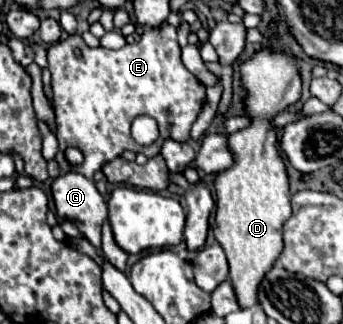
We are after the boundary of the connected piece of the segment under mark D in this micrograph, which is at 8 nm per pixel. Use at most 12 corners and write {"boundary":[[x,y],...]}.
{"boundary":[[279,45],[241,63],[249,125],[227,135],[212,230],[241,307],[283,249],[289,175],[273,119],[301,99]]}

